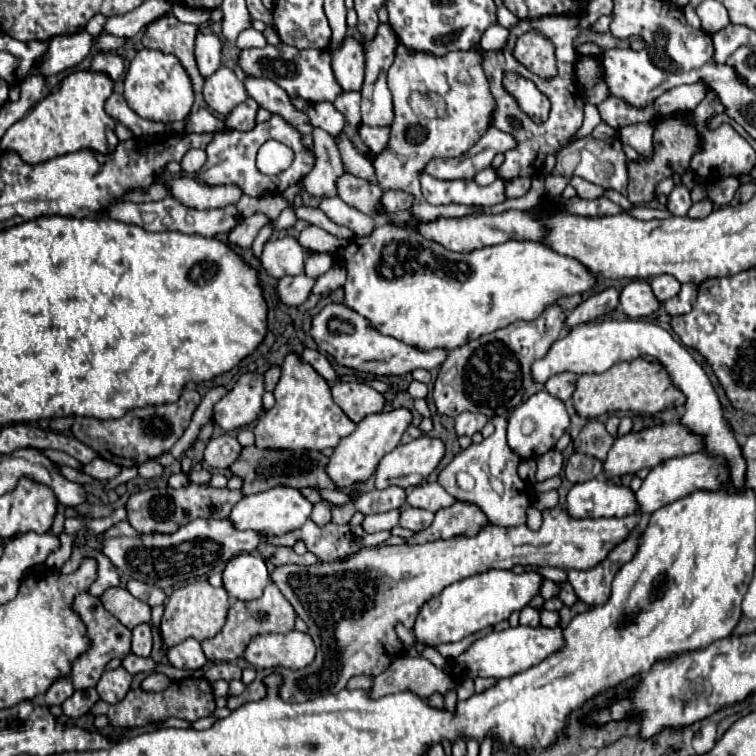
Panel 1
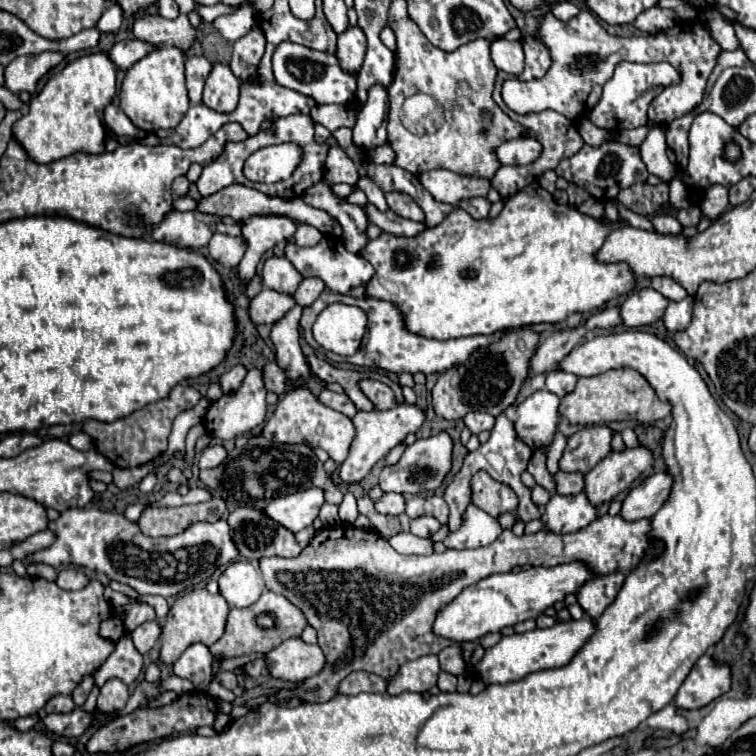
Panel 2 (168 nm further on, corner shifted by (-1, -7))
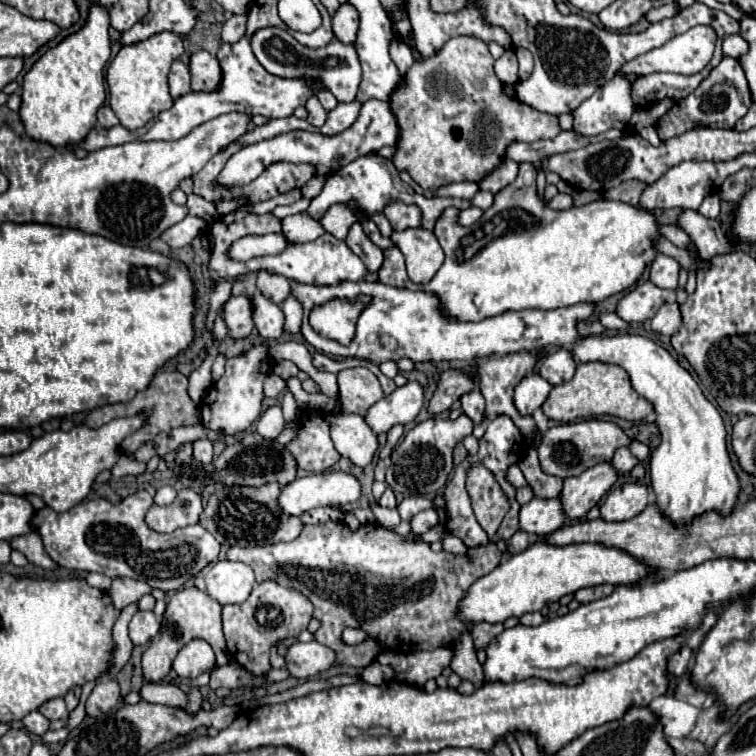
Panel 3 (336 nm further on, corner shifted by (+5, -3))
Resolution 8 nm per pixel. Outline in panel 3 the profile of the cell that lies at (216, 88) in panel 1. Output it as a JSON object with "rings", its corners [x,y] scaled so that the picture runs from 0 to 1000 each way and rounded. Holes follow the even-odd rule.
{"rings":[[[263,66],[253,74],[253,116],[258,122],[282,122],[292,111],[292,87],[287,77],[271,66]]]}

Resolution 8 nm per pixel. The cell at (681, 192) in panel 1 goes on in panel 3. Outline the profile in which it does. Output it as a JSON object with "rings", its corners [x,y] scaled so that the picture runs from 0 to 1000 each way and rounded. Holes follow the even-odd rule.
{"rings":[[[903,278],[898,286],[898,299],[914,312],[927,341],[970,333],[978,328],[964,320],[948,291],[927,286],[922,278]]]}

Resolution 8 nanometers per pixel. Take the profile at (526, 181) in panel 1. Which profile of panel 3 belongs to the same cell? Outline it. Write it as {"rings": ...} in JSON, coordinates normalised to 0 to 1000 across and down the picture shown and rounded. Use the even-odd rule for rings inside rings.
{"rings":[[[623,272],[623,275],[618,275],[618,278],[612,278],[612,280],[607,283],[607,291],[610,291],[610,296],[623,299],[623,296],[628,296],[636,286],[639,286],[639,278],[631,275],[631,272]]]}

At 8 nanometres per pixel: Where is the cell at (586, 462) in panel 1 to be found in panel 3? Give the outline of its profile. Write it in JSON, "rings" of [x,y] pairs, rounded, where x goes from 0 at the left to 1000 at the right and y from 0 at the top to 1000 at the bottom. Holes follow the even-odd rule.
{"rings":[[[700,593],[694,598],[694,603],[687,608],[687,619],[689,619],[692,630],[697,632],[697,638],[705,646],[710,659],[737,659],[742,653],[745,632],[726,630],[718,624],[713,606],[710,606],[710,595]]]}

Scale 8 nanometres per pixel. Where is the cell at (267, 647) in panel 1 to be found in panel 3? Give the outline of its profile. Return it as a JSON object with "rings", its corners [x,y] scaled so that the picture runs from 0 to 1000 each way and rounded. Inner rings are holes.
{"rings":[[[390,849],[380,857],[380,886],[390,897],[411,897],[440,881],[443,865],[438,857],[414,849]]]}

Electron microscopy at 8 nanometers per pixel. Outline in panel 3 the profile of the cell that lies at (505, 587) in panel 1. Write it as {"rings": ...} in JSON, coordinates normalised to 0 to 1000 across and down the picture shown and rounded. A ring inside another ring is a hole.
{"rings":[[[716,714],[697,722],[694,730],[679,733],[671,743],[663,743],[652,757],[644,762],[628,767],[615,788],[604,799],[604,817],[615,825],[631,825],[631,823],[668,823],[676,815],[692,815],[697,810],[713,810],[716,804],[737,796],[747,786],[758,786],[766,778],[774,775],[790,775],[790,772],[840,772],[843,767],[851,767],[861,757],[858,749],[837,741],[829,730],[816,725],[803,725],[795,720],[753,720],[753,722],[729,722]]]}

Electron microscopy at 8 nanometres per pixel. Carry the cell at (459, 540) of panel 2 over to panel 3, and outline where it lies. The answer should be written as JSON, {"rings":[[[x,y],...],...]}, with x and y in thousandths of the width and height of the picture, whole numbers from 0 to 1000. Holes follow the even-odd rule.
{"rings":[[[591,706],[589,712],[586,712],[586,728],[591,728],[591,730],[599,730],[599,733],[615,733],[615,720],[612,720],[612,714],[610,712],[604,712],[604,709],[599,709],[599,706]]]}

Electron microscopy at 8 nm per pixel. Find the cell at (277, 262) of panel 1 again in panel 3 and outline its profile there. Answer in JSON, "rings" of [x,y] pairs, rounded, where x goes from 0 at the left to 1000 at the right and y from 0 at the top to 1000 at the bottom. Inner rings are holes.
{"rings":[[[345,357],[340,365],[340,381],[348,386],[351,394],[372,402],[385,389],[385,373],[382,368],[372,362],[358,362],[353,357]]]}

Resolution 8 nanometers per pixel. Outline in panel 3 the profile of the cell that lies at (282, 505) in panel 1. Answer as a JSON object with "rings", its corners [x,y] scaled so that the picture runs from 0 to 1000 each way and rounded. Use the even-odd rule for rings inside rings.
{"rings":[[[427,624],[427,627],[411,627],[403,632],[393,632],[388,640],[380,640],[369,659],[366,667],[380,683],[398,683],[414,672],[422,669],[448,669],[459,664],[470,664],[478,656],[478,640],[472,638],[470,630],[456,627],[456,624]]]}

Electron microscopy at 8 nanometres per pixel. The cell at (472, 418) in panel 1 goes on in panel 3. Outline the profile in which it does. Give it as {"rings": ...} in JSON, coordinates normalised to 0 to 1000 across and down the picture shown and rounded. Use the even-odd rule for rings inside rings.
{"rings":[[[634,516],[610,524],[610,540],[612,548],[620,550],[628,561],[636,561],[642,556],[642,526]]]}

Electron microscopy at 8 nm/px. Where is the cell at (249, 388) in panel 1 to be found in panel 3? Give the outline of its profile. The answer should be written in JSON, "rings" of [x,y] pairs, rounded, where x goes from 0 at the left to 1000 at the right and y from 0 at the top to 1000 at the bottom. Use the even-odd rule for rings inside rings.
{"rings":[[[335,458],[319,471],[308,471],[298,481],[298,495],[284,505],[266,532],[266,558],[274,566],[295,569],[300,574],[313,574],[327,569],[345,548],[348,532],[348,503],[358,492],[358,476],[353,471],[353,458]]]}

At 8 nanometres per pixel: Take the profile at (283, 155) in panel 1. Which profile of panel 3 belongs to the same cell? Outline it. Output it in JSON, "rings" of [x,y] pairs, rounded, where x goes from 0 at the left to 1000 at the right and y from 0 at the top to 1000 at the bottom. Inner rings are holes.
{"rings":[[[493,130],[493,132],[485,132],[480,138],[480,143],[478,143],[472,159],[467,161],[467,167],[459,169],[456,175],[440,180],[440,183],[438,180],[425,180],[425,177],[388,172],[388,175],[369,177],[364,183],[348,185],[343,190],[332,190],[332,193],[319,196],[313,204],[308,204],[303,209],[303,214],[298,217],[295,228],[290,230],[287,241],[292,246],[324,246],[332,238],[337,238],[348,228],[348,222],[353,222],[358,217],[366,217],[366,214],[388,214],[388,217],[406,214],[406,217],[417,217],[419,220],[419,230],[422,233],[433,233],[433,230],[446,228],[448,222],[454,222],[456,217],[467,214],[475,206],[493,204],[493,201],[499,201],[507,193],[522,193],[525,177],[528,177],[528,169],[525,169],[520,148],[515,143],[515,135]]]}

